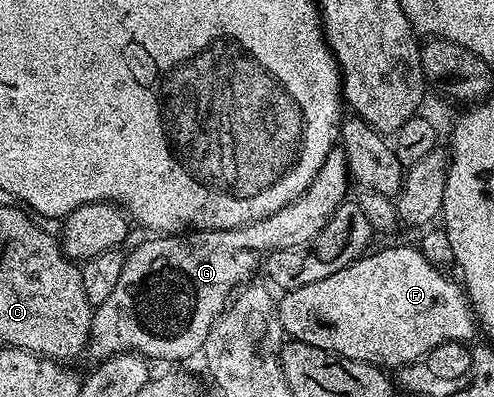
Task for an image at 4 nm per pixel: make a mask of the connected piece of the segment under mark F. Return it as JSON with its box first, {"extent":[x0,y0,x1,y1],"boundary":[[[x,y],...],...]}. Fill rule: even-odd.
{"extent":[276,245,476,368],"boundary":[[[413,245],[376,250],[357,258],[340,272],[332,272],[332,276],[324,276],[324,280],[316,280],[316,284],[285,291],[276,302],[283,331],[293,341],[379,368],[411,366],[413,362],[423,361],[446,342],[466,344],[471,341],[474,330],[476,334],[472,303],[465,289],[455,279],[454,283],[445,274],[445,269],[434,266]]]}

